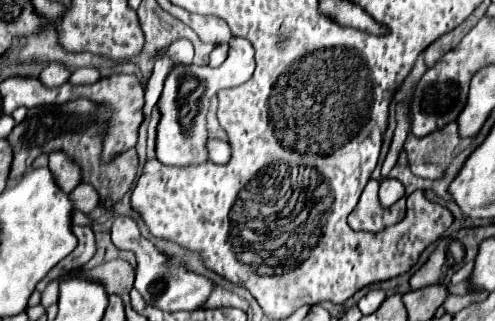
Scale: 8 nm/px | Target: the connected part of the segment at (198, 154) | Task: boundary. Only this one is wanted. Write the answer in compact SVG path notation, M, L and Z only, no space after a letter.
M232 37L229 42L227 59L218 68L212 67L178 67L170 73L164 83L162 97L158 101L162 121L158 125L158 161L164 165L200 165L208 161L206 141L208 141L208 127L206 127L206 113L210 107L210 99L230 87L238 87L246 83L254 73L254 49L247 39Z

